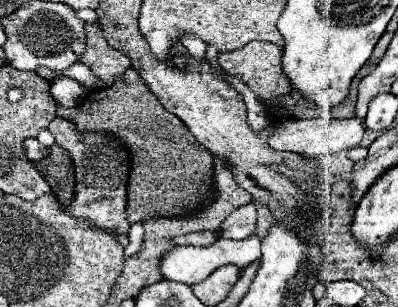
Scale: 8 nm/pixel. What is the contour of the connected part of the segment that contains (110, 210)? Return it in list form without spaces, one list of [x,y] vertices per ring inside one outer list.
[[[55,118],[47,130],[55,136],[55,144],[59,144],[71,154],[75,166],[75,196],[71,204],[65,208],[65,212],[69,212],[69,216],[87,220],[91,226],[99,230],[111,232],[121,246],[127,246],[129,244],[127,238],[129,222],[125,218],[127,176],[129,176],[127,150],[111,134],[105,132],[81,134],[75,130],[73,122],[63,118]]]

